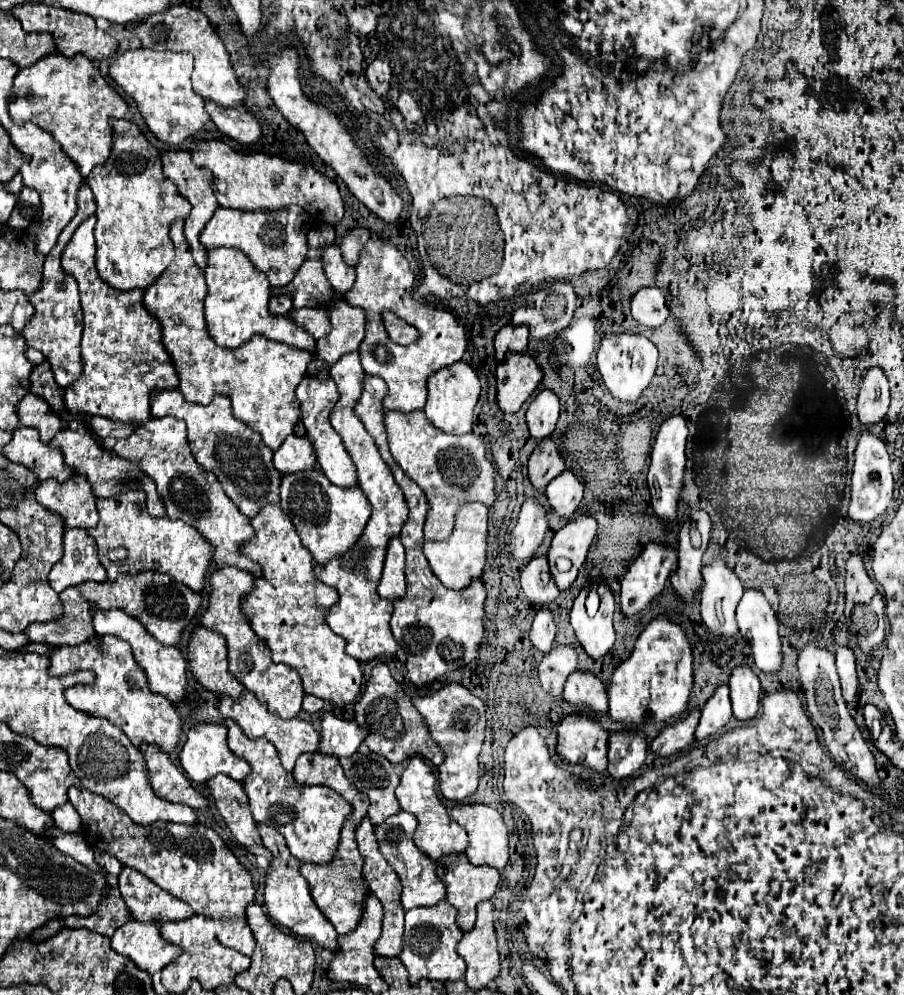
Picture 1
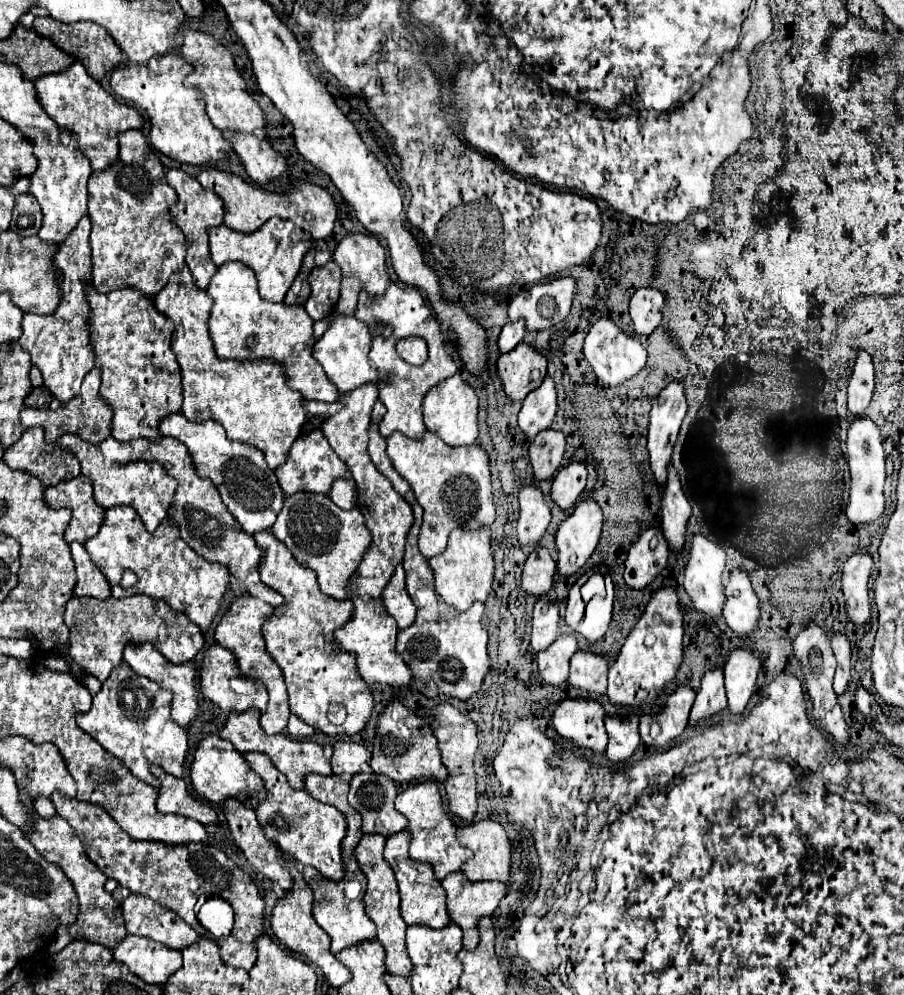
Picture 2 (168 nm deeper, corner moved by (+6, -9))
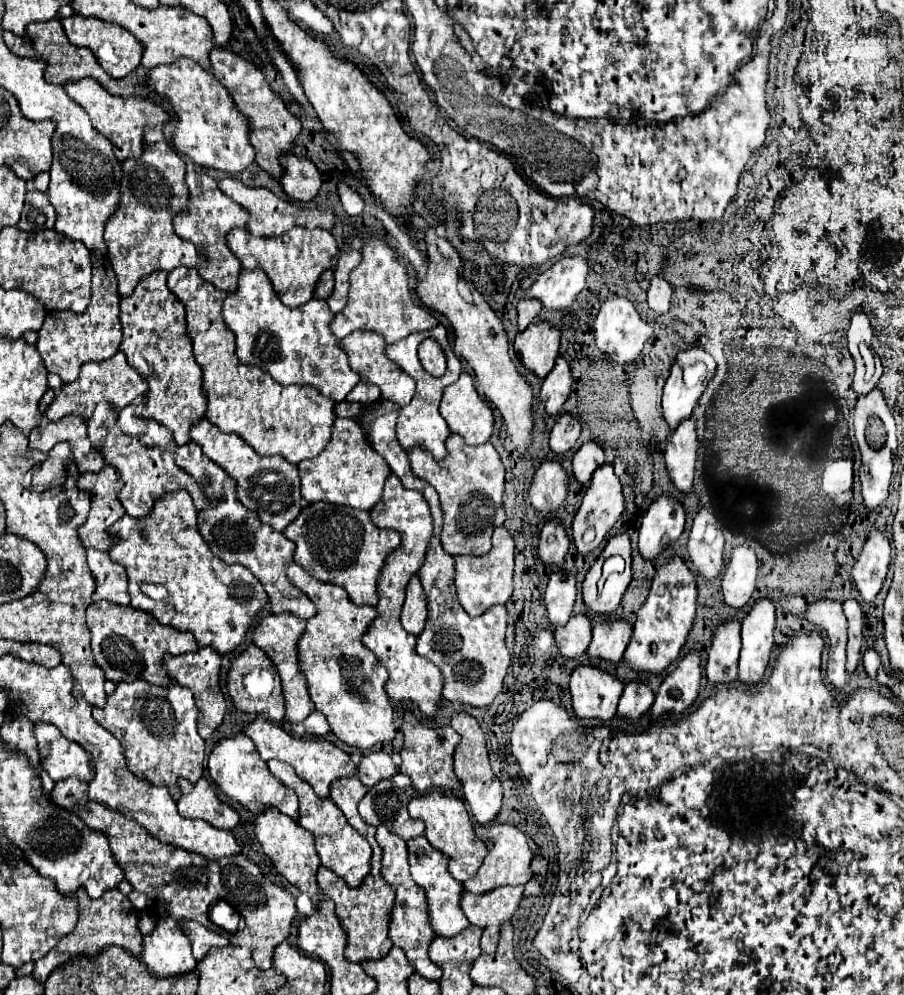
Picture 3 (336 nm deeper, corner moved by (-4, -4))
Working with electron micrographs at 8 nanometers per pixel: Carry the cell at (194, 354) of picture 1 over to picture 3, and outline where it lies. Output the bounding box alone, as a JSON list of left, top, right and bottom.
[167,267,335,465]

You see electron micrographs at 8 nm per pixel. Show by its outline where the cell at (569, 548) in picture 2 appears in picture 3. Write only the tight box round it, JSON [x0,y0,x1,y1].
[573,463,623,555]

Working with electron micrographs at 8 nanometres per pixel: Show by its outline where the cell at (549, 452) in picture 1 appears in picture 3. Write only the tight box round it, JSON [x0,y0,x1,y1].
[549,413,581,453]

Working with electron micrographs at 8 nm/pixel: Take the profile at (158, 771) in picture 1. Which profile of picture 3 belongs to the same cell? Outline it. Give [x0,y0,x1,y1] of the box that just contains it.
[177,779,239,829]

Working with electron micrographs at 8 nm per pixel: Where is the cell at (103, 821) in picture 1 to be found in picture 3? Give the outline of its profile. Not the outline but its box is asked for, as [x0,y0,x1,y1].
[51,779,297,975]

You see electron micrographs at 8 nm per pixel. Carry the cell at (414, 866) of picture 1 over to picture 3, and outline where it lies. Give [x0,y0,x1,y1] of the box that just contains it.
[407,837,469,937]

